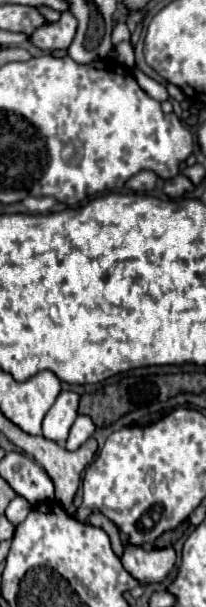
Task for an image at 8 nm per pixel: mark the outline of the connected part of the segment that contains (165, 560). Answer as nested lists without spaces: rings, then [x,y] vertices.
[[[126,543],[124,555],[122,555],[122,565],[124,569],[140,583],[162,583],[168,573],[174,569],[176,563],[176,553],[174,549],[142,549]]]

